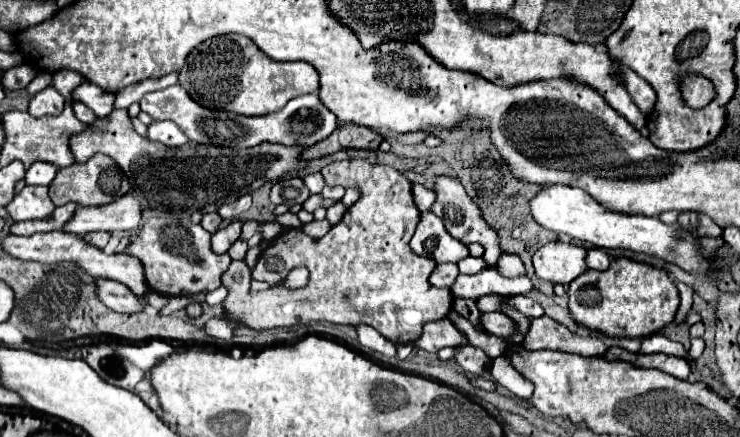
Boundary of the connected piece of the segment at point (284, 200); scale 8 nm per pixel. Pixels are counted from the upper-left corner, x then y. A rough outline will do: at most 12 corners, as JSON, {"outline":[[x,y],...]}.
{"outline":[[300,178],[276,182],[272,204],[304,204],[310,192]]}

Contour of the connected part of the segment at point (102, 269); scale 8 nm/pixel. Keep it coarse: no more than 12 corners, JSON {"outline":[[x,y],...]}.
{"outline":[[72,232],[6,236],[2,248],[46,264],[148,290],[138,258],[106,254]]}

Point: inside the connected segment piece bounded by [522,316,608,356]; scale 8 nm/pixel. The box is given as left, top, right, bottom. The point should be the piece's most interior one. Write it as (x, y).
(545, 333)

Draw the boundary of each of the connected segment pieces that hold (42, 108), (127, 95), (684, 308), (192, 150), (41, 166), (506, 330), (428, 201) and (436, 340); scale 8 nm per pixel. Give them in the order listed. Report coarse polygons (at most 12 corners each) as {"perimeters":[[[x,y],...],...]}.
{"perimeters":[[[52,86],[34,94],[28,112],[60,114],[64,96]],[[178,74],[144,80],[118,92],[116,108],[128,109],[144,94],[178,84]],[[676,282],[680,290],[680,308],[672,324],[680,326],[692,308],[692,290],[684,282]],[[128,110],[72,136],[116,160],[158,212],[214,212],[306,170],[302,146],[186,144],[150,154]],[[36,162],[26,170],[26,184],[48,186],[58,168]],[[500,312],[482,313],[486,332],[508,340],[515,323]],[[412,184],[420,212],[432,208],[434,192],[424,184]],[[444,318],[424,326],[414,342],[438,352],[442,346],[468,344],[464,332]]]}

